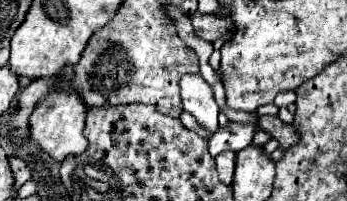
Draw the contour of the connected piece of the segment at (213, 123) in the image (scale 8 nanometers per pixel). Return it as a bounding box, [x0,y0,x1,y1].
[179,73,219,131]

